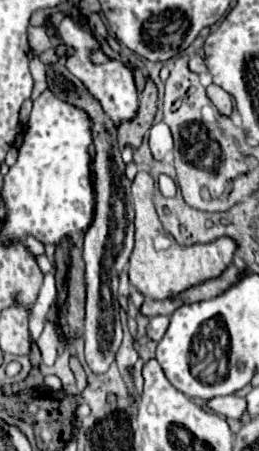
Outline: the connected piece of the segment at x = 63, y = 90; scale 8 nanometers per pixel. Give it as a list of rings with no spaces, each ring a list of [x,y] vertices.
[[[54,59],[50,67],[46,67],[46,83],[48,89],[62,101],[70,101],[84,109],[84,113],[92,121],[92,143],[96,147],[92,159],[92,181],[94,181],[94,221],[84,235],[84,261],[86,261],[86,327],[84,327],[84,355],[92,373],[106,373],[114,363],[114,355],[122,343],[122,325],[120,325],[120,305],[118,305],[118,277],[124,271],[128,257],[134,247],[134,207],[130,195],[130,181],[124,175],[124,161],[120,157],[118,145],[118,127],[102,113],[102,107],[90,93],[82,81],[78,81],[72,73],[66,73],[66,65],[60,59]]]

